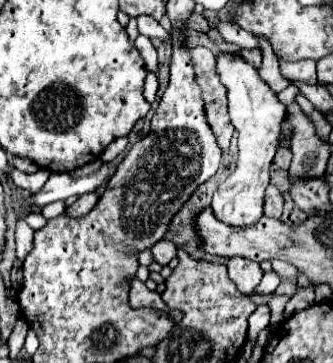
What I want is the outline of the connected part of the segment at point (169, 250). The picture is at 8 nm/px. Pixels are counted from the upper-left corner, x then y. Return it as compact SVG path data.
M163 239L163 241L155 243L155 247L151 247L151 253L153 253L153 257L155 257L157 263L167 265L175 257L175 243Z

